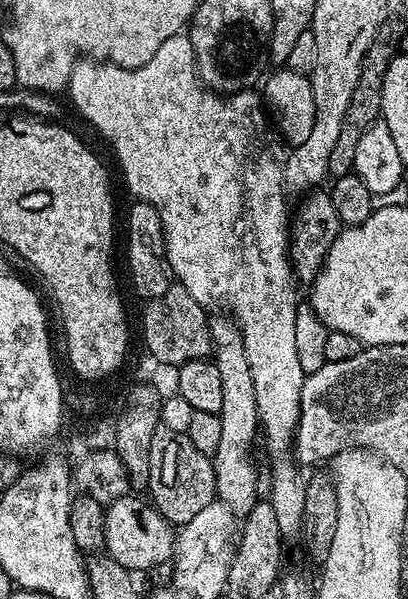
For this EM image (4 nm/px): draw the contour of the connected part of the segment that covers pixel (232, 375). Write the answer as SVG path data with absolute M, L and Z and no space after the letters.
M227 316L212 317L209 322L213 361L221 376L221 441L213 455L215 464L215 492L218 501L229 504L236 516L246 516L255 507L259 494L259 474L251 459L251 445L255 434L260 433L257 396L253 392L253 372L249 368L249 356L245 356L243 331Z

